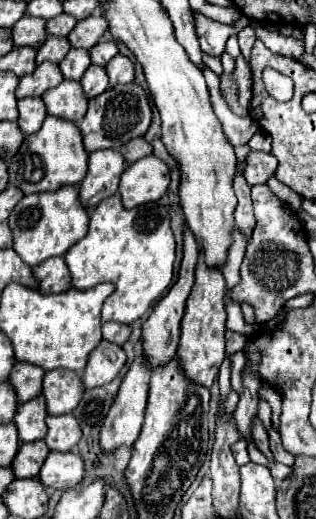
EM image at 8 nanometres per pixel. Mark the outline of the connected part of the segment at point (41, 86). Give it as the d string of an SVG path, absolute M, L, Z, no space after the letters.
M45 61L37 65L37 69L25 77L21 77L17 87L17 97L41 97L47 89L57 87L63 81L59 65L53 65L51 61Z

